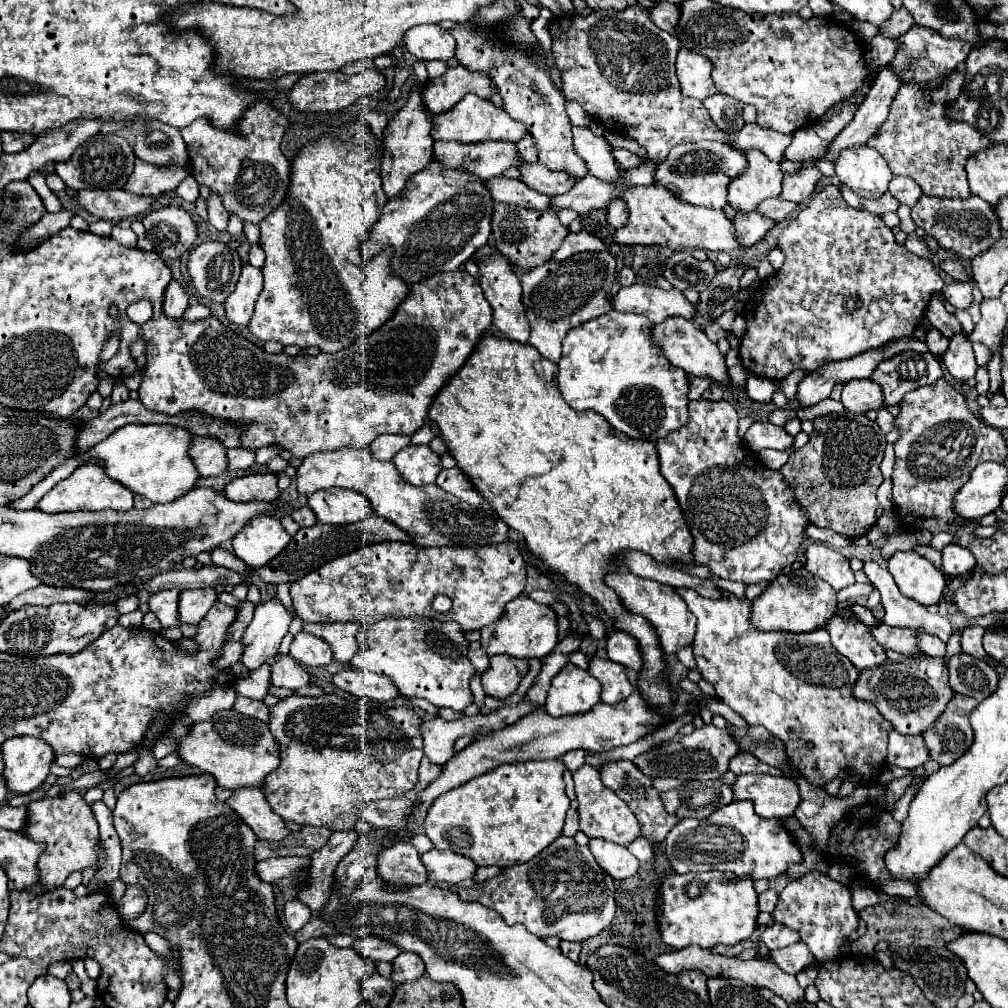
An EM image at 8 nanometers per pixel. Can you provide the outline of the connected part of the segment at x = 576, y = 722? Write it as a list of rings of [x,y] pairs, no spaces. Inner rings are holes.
[[[637,690],[627,700],[621,700],[619,704],[601,702],[595,708],[591,708],[591,712],[585,712],[579,716],[555,718],[555,716],[547,714],[543,708],[539,708],[539,710],[531,712],[529,716],[525,716],[523,720],[519,720],[517,724],[491,732],[487,736],[479,736],[469,746],[465,746],[461,752],[455,752],[455,756],[443,766],[443,772],[439,774],[439,778],[435,782],[431,782],[425,790],[419,790],[417,804],[411,812],[411,818],[407,820],[407,826],[403,828],[403,832],[387,832],[383,836],[383,840],[379,840],[379,844],[383,848],[389,848],[395,842],[399,842],[401,838],[411,838],[415,834],[421,834],[427,810],[431,808],[435,798],[439,798],[443,792],[463,786],[465,782],[469,782],[475,776],[487,774],[491,768],[497,768],[501,764],[527,762],[527,760],[561,758],[565,752],[577,750],[577,748],[587,750],[587,752],[605,752],[605,750],[617,748],[617,746],[637,742],[639,738],[647,736],[651,732],[651,728],[657,726],[659,722],[661,722],[661,716],[645,704],[645,700],[641,698],[641,694]]]

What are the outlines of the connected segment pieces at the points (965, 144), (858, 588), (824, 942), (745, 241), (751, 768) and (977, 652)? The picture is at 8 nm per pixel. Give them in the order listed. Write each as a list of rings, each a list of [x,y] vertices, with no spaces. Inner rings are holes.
[[[953,72],[931,90],[925,90],[915,82],[903,84],[891,102],[887,120],[867,142],[867,146],[879,150],[879,154],[887,160],[893,176],[913,178],[927,196],[969,198],[971,190],[965,164],[975,152],[991,146],[991,140],[975,132],[975,128],[963,122],[955,122],[947,116],[947,106],[959,98],[963,80],[965,72]],[[939,94],[943,96],[937,98]]]
[[[855,582],[855,584],[851,584],[851,586],[847,586],[847,588],[843,588],[843,590],[839,590],[837,592],[837,596],[839,596],[839,602],[843,602],[843,600],[853,600],[853,598],[857,598],[857,596],[869,596],[871,592],[875,592],[877,588],[875,586],[871,586],[869,582],[867,584],[859,584],[859,582]]]
[[[809,872],[791,880],[779,894],[779,902],[773,910],[773,920],[799,932],[801,940],[817,956],[819,962],[835,960],[843,942],[857,930],[859,914],[851,902],[853,890],[847,884],[831,880],[823,872]]]
[[[749,212],[743,216],[737,214],[733,218],[733,224],[735,224],[735,232],[739,236],[739,242],[743,246],[755,246],[775,226],[775,220],[759,214],[759,212]]]
[[[739,752],[739,756],[735,756],[735,760],[731,762],[731,772],[735,772],[735,774],[763,772],[763,774],[773,774],[773,776],[779,776],[779,768],[767,766],[765,762],[757,760],[755,756],[751,756],[751,754],[747,754],[747,752]]]
[[[981,626],[963,628],[963,632],[961,632],[961,648],[963,648],[963,652],[971,654],[973,658],[983,658],[985,660],[987,654],[985,654],[985,650],[981,646],[983,634],[985,634],[985,628],[981,628]]]

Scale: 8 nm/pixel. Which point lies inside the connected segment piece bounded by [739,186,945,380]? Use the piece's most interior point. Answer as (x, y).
(846, 286)

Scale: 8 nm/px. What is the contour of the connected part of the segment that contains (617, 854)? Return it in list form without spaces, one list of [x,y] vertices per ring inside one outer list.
[[[593,838],[589,842],[589,850],[593,852],[593,856],[599,862],[599,866],[609,876],[613,876],[615,880],[631,878],[631,876],[637,874],[639,860],[625,846],[617,846],[613,842],[607,842],[607,840],[601,840],[601,838]]]

